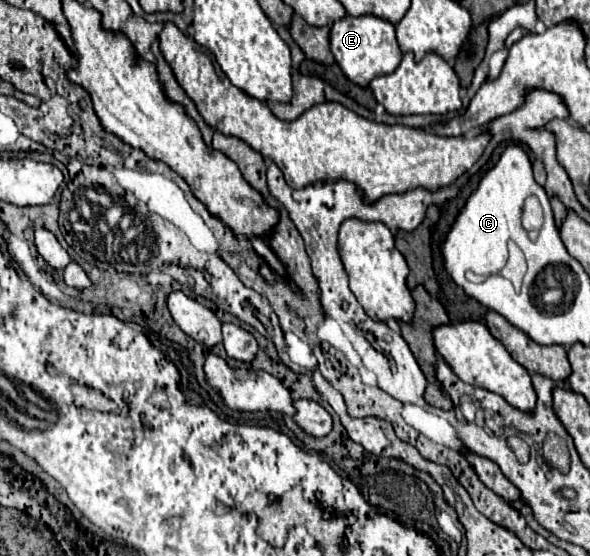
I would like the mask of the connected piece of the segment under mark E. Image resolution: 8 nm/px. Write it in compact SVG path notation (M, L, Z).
M345 16L337 20L331 28L331 52L335 62L341 66L343 74L357 86L369 86L369 82L377 76L385 76L397 70L401 64L401 48L395 40L395 26L377 16Z

